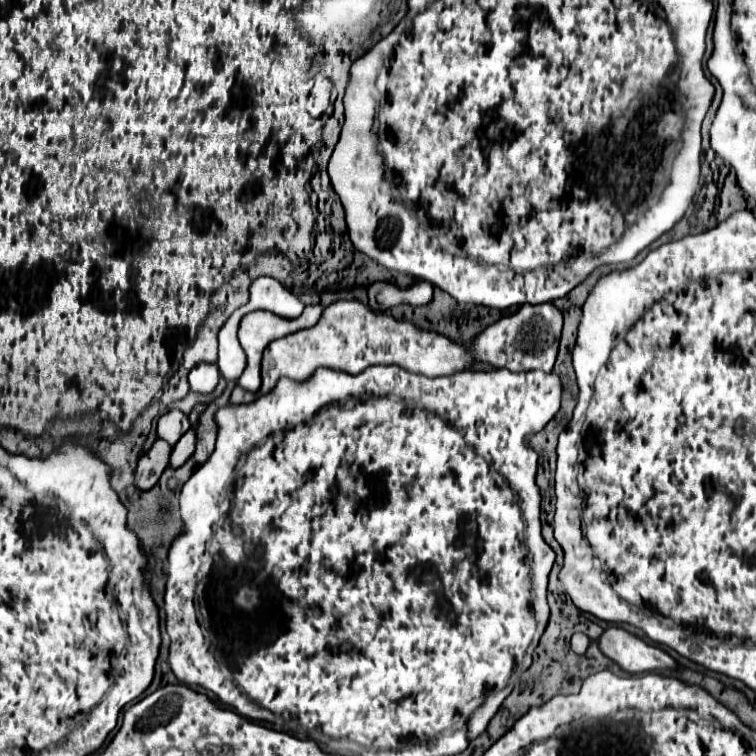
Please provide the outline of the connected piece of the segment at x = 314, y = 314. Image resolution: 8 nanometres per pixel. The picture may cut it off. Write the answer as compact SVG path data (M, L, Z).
M307 306L303 310L303 314L295 320L287 320L287 318L281 318L273 312L267 312L267 310L257 310L257 312L249 312L243 320L241 320L241 326L239 326L239 342L241 342L241 348L245 350L247 354L247 368L245 372L241 374L239 378L239 386L249 390L249 392L257 392L259 386L261 386L261 356L263 356L263 350L277 338L283 338L287 334L293 334L297 330L303 330L303 328L311 328L317 324L319 316L321 316L323 308L321 306Z

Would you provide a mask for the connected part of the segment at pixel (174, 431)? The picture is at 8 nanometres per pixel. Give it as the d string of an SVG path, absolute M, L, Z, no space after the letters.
M173 408L173 410L169 410L167 414L163 414L163 416L159 418L157 436L163 438L163 440L167 440L171 446L175 446L175 442L177 442L189 428L191 428L189 418L187 418L181 410Z

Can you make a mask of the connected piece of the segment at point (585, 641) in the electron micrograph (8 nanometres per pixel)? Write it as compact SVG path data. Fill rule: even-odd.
M573 634L573 638L571 638L571 648L577 654L585 654L587 648L589 648L589 644L591 644L591 640L585 634Z

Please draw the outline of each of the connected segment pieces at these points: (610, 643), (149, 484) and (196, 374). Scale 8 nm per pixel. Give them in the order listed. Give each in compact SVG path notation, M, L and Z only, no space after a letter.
M607 628L597 640L601 652L631 674L675 668L675 660L661 648L629 634L623 628Z
M155 440L155 444L151 446L151 450L141 456L137 472L135 472L135 484L141 490L149 490L157 484L159 476L163 474L163 470L169 466L169 456L171 456L171 446L163 440Z
M199 362L191 372L189 372L189 384L193 392L201 392L201 394L209 394L215 390L219 382L219 368L217 364L207 364L207 362Z

